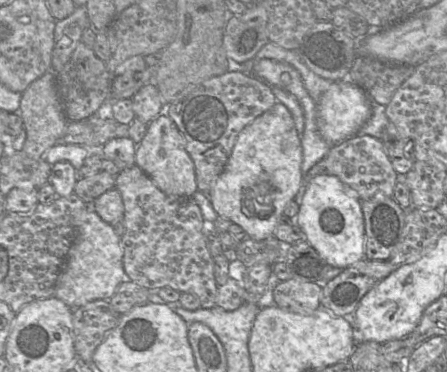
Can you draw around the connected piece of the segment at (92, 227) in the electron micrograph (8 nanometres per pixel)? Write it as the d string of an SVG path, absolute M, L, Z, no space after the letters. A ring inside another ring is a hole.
M92 205L81 210L81 220L76 227L71 247L65 257L60 274L58 276L54 295L63 301L72 310L79 308L94 300L110 300L117 287L129 278L123 266L123 247L119 237L111 224L103 221L92 209Z

